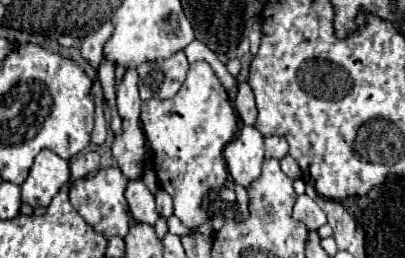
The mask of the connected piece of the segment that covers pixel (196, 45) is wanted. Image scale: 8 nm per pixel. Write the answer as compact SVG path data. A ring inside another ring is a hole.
M192 41L186 49L184 49L184 53L186 53L186 57L188 57L188 61L190 63L194 63L194 61L208 61L210 65L212 65L212 69L218 73L218 77L224 81L224 83L228 83L228 85L224 85L226 89L232 89L234 85L236 85L236 79L234 77L230 77L228 75L228 71L226 71L226 67L220 63L220 59L204 45L204 43L200 43L200 41Z

